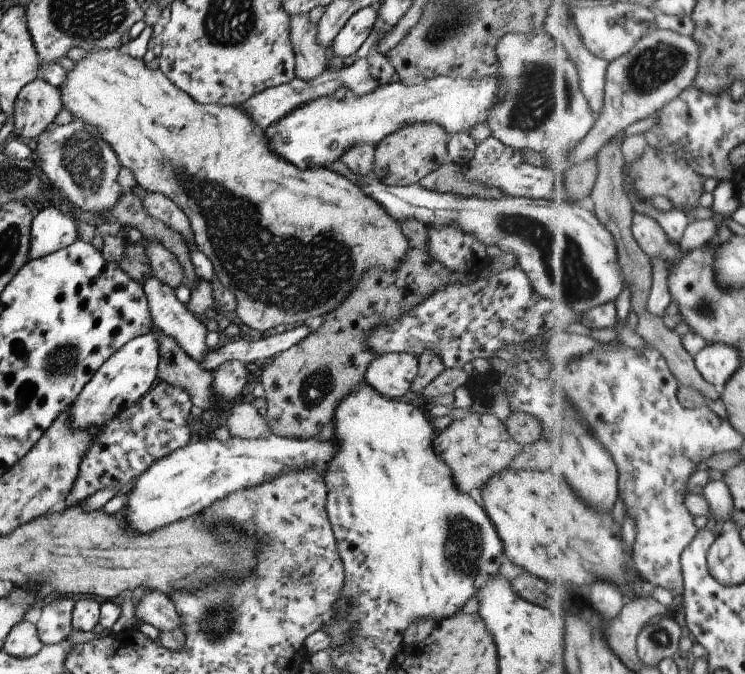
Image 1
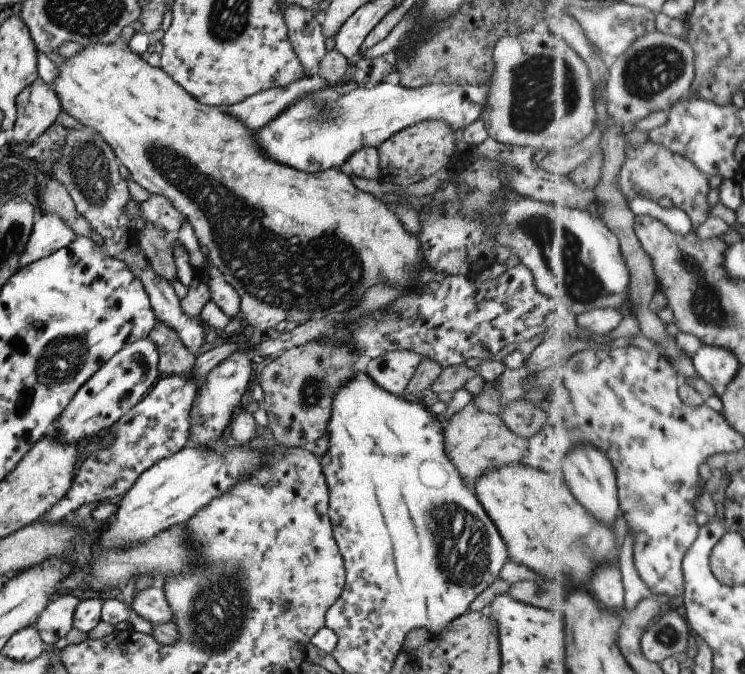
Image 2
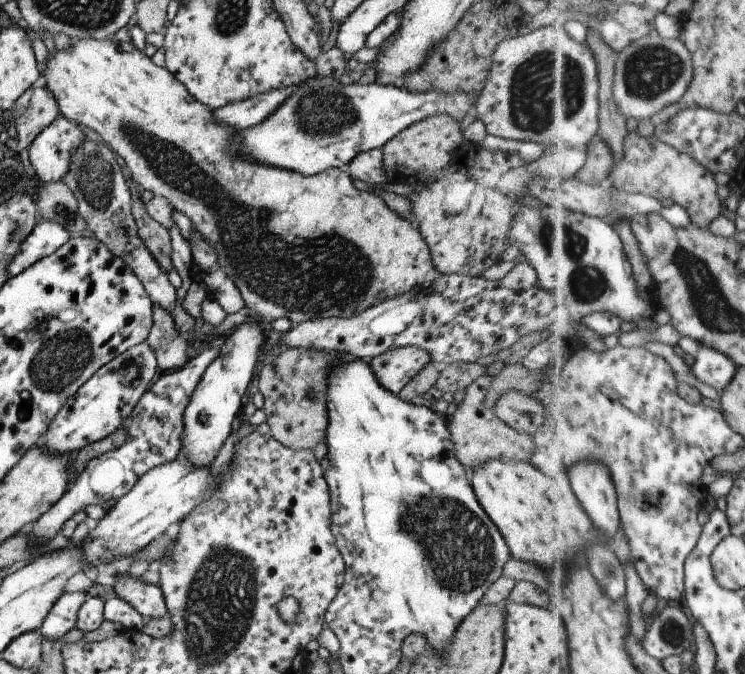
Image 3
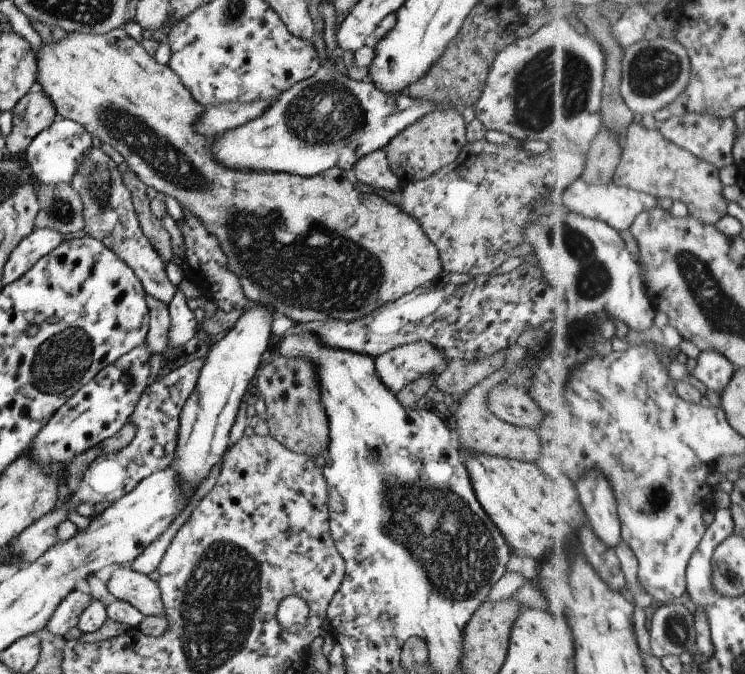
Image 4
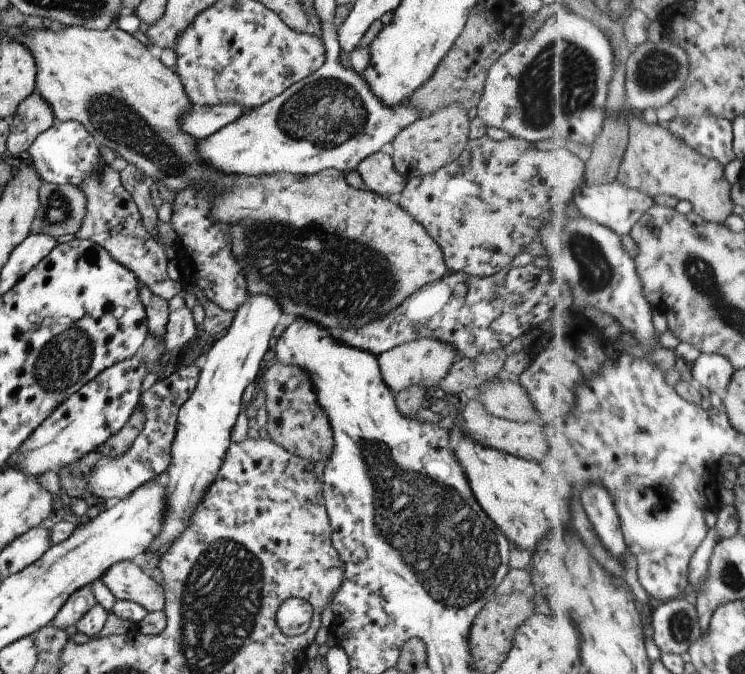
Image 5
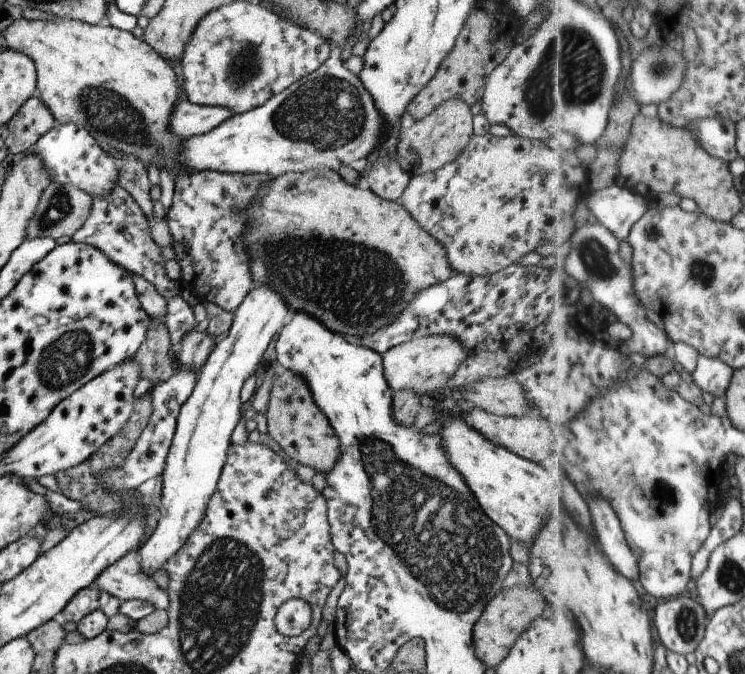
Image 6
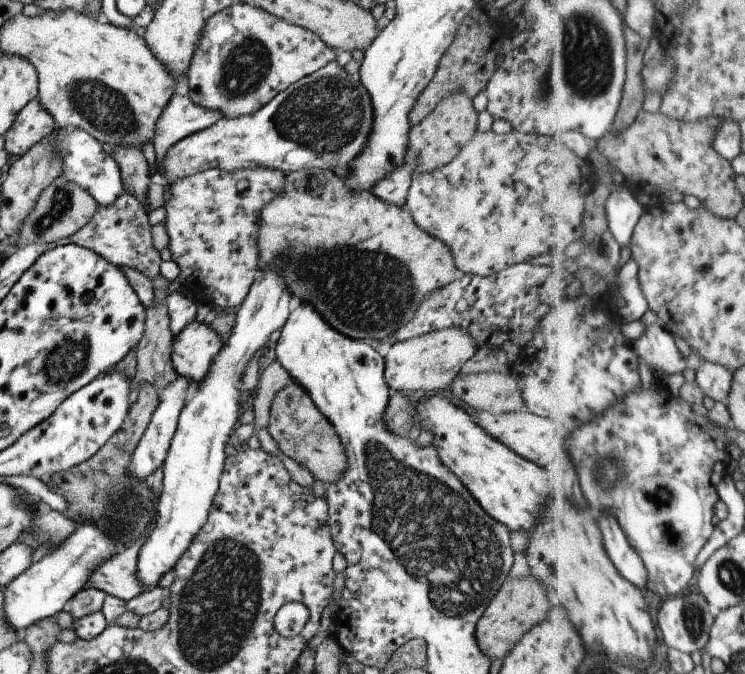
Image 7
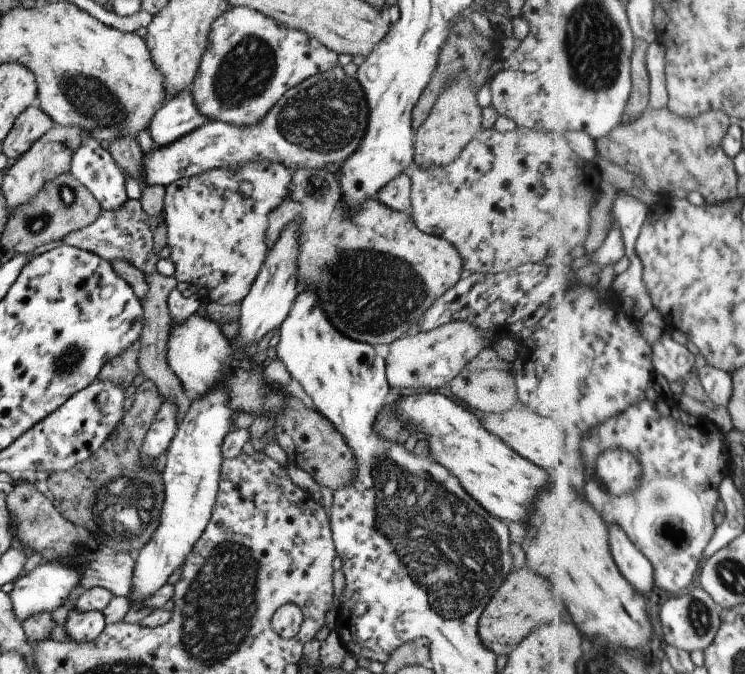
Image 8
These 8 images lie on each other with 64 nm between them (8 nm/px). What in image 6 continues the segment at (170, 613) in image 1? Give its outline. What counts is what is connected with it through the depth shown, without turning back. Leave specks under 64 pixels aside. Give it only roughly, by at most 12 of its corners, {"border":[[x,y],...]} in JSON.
{"border":[[137,550],[106,566],[92,587],[118,600],[167,609],[167,591],[146,576]]}

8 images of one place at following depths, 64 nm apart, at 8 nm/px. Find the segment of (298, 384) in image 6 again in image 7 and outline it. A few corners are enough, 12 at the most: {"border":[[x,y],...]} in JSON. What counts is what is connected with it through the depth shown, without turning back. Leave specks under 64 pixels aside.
{"border":[[296,381],[271,400],[280,451],[334,484],[348,458],[338,433]]}

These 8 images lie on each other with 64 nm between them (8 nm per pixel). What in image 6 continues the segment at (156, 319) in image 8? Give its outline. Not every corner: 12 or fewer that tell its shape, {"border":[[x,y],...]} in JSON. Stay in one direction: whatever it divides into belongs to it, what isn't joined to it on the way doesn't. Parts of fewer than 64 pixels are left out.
{"border":[[150,320],[134,356],[154,386],[176,374],[166,322]]}

